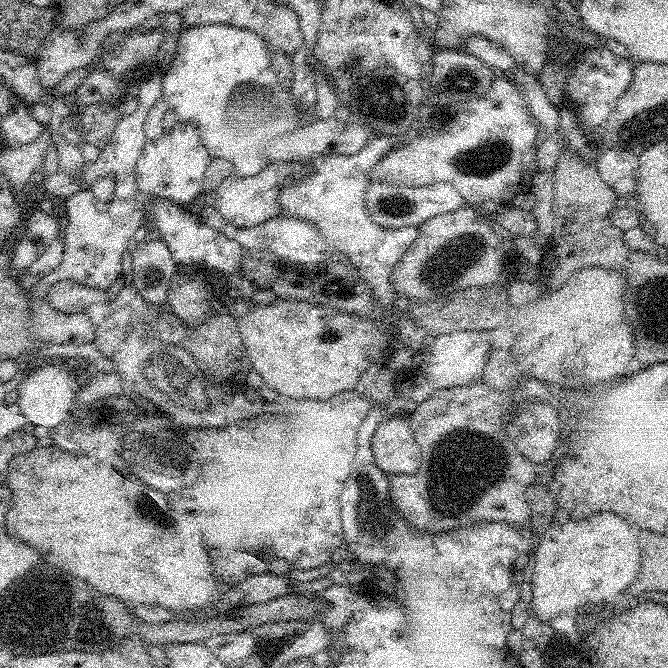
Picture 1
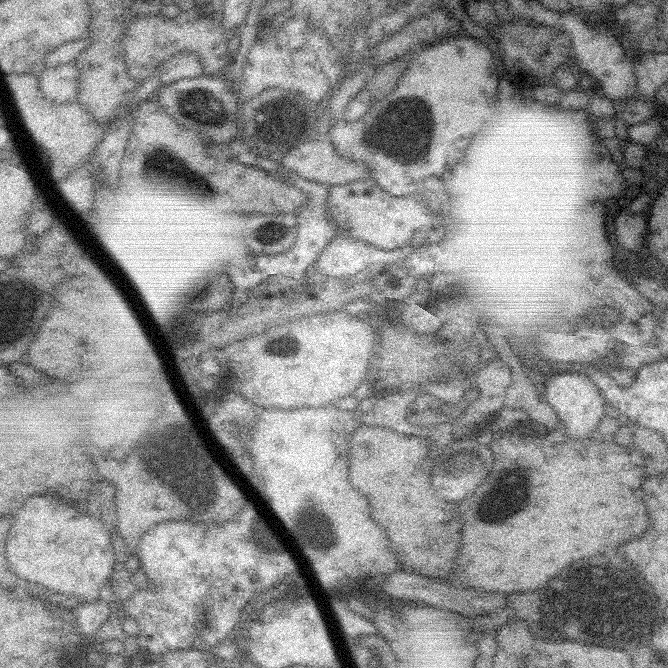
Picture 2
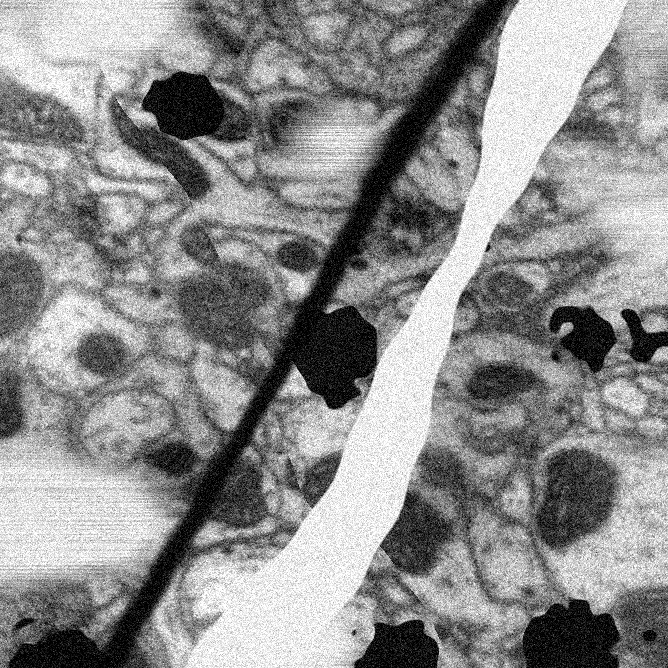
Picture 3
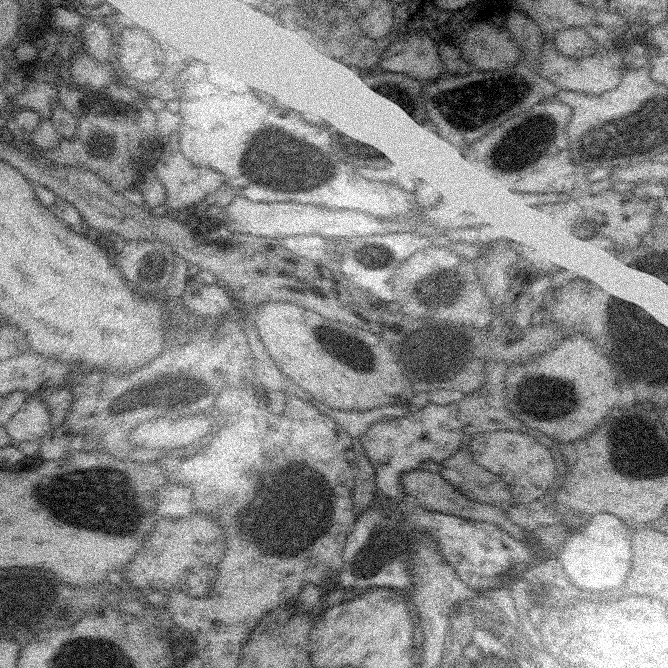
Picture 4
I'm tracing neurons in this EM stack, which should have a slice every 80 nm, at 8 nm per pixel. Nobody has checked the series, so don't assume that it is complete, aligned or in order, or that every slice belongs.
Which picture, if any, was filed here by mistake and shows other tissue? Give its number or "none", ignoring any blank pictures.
none

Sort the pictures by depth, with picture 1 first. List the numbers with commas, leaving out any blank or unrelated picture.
1, 2, 3, 4

